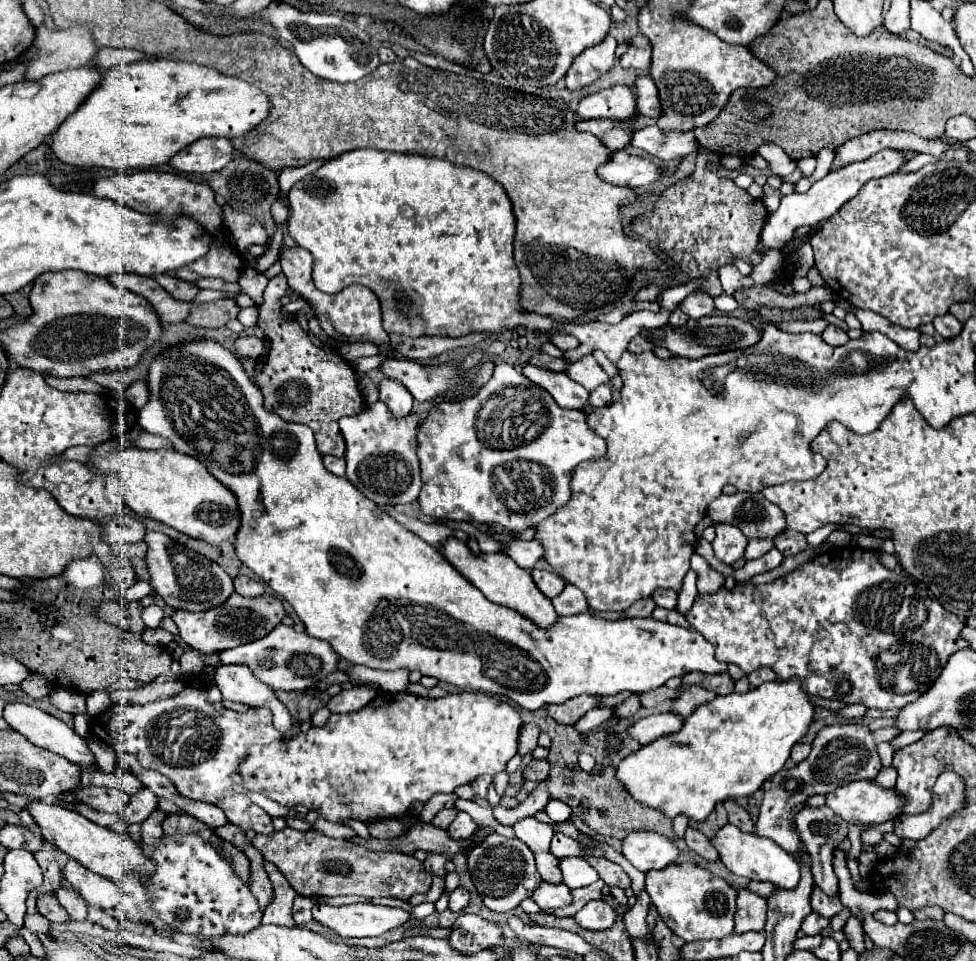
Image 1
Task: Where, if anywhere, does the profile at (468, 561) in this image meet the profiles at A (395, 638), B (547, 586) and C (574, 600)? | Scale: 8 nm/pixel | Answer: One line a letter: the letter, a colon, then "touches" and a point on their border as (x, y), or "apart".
A: touches (489, 599)
B: touches (537, 586)
C: touches (554, 608)

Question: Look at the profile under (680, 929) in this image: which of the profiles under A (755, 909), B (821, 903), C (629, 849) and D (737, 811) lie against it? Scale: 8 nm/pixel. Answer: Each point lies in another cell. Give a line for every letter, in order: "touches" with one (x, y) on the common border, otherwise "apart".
A: touches (735, 912)
B: apart
C: touches (660, 869)
D: apart

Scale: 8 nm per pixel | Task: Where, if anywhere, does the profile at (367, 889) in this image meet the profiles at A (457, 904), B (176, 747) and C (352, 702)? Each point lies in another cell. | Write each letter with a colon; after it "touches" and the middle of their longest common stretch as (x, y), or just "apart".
A: apart
B: touches (266, 834)
C: apart

